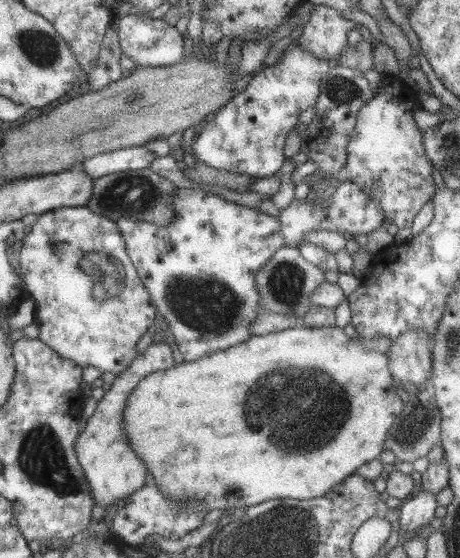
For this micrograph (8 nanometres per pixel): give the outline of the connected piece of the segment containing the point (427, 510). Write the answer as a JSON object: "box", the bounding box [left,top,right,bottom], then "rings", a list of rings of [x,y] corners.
{"box":[399,489,436,534],"rings":[[[421,489],[399,508],[399,533],[417,534],[419,528],[428,525],[434,518],[436,507],[435,495]]]}

